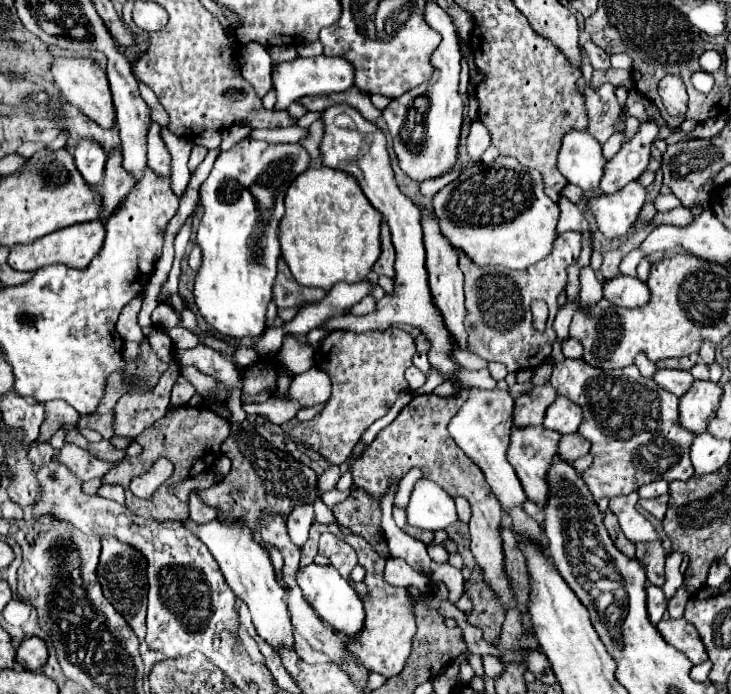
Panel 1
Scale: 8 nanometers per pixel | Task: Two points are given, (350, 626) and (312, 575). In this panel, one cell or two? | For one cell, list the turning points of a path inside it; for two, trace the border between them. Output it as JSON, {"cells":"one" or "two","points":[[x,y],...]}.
{"cells":"one","points":[[336,598]]}

